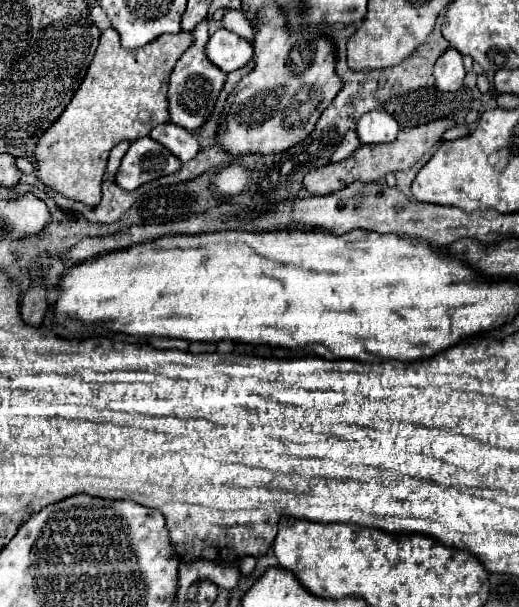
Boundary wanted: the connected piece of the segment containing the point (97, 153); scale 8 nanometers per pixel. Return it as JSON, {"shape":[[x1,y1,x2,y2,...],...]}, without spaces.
{"shape":[[109,28,101,32,101,42,97,54,89,66,89,76,73,96,73,102,65,108,65,114,49,128,43,136,39,136,39,144,35,150,37,156,37,176,41,182,55,192,61,192,73,200,83,204,95,206,101,202,101,182,107,168,109,152,123,140,137,140,147,136,155,126,169,122,169,104,167,104,167,88,169,76,175,68,175,62,181,54,193,44,193,32,177,32,177,34,163,34,157,42,149,42,137,50,127,50,119,42,117,30]]}

